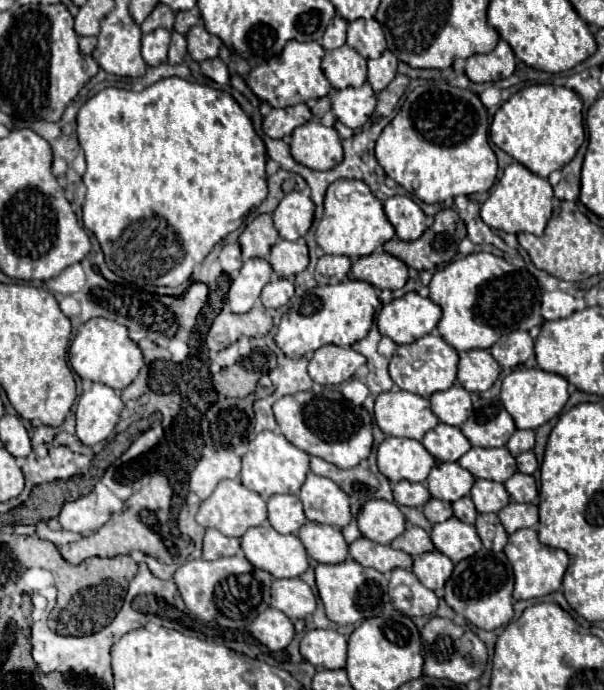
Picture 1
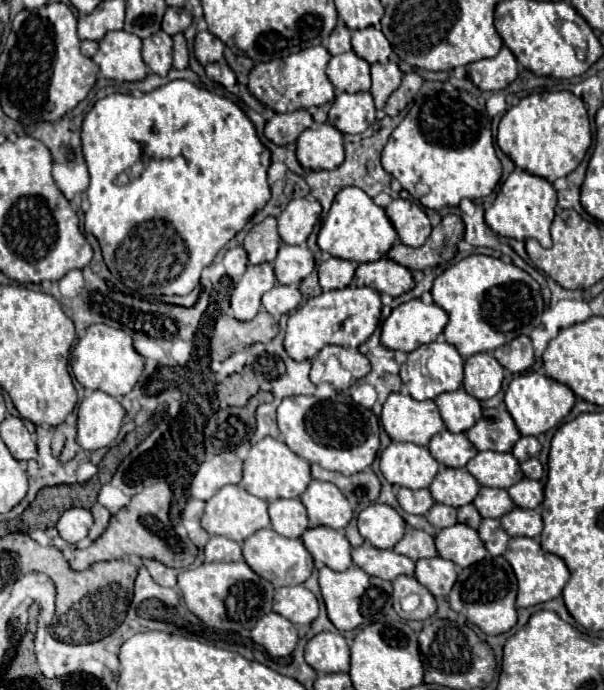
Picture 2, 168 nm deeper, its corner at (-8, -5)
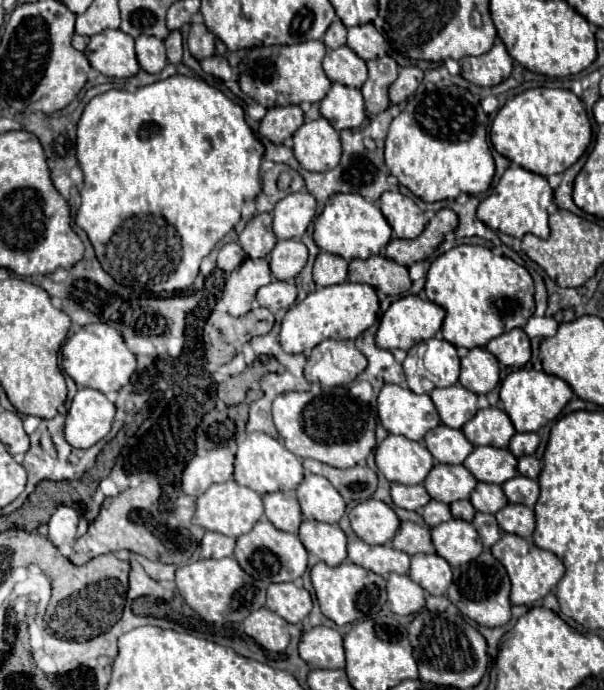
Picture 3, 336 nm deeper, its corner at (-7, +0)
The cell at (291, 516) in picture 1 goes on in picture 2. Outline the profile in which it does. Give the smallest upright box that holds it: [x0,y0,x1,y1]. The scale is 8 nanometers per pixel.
[269,500,309,538]

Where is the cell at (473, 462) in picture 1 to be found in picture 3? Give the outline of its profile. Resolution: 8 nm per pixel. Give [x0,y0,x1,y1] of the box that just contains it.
[464,447,518,485]

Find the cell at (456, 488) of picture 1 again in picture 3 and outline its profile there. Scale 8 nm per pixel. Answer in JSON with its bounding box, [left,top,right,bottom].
[424,465,476,503]

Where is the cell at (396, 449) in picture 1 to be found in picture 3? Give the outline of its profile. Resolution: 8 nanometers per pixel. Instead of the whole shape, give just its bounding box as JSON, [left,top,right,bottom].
[376,435,434,485]

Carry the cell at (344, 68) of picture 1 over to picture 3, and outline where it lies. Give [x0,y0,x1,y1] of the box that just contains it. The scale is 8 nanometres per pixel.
[322,45,366,89]

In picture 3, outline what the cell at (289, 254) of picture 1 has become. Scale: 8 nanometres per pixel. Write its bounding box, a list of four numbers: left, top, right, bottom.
[270,239,308,281]

